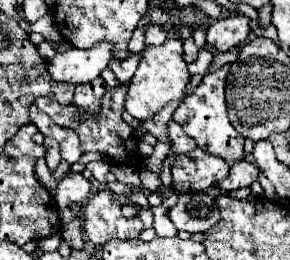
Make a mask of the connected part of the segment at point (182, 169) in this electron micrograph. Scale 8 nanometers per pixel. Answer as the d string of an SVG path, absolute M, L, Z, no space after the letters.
M200 148L186 154L176 154L176 162L172 166L172 188L180 194L202 192L214 186L218 180L224 180L228 170L230 166L222 162L222 158Z

